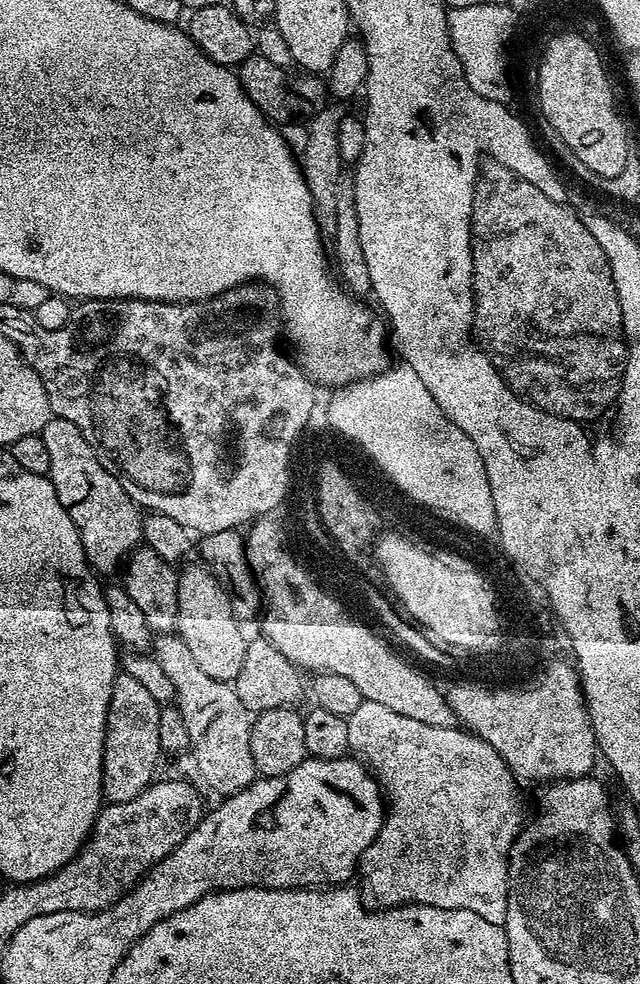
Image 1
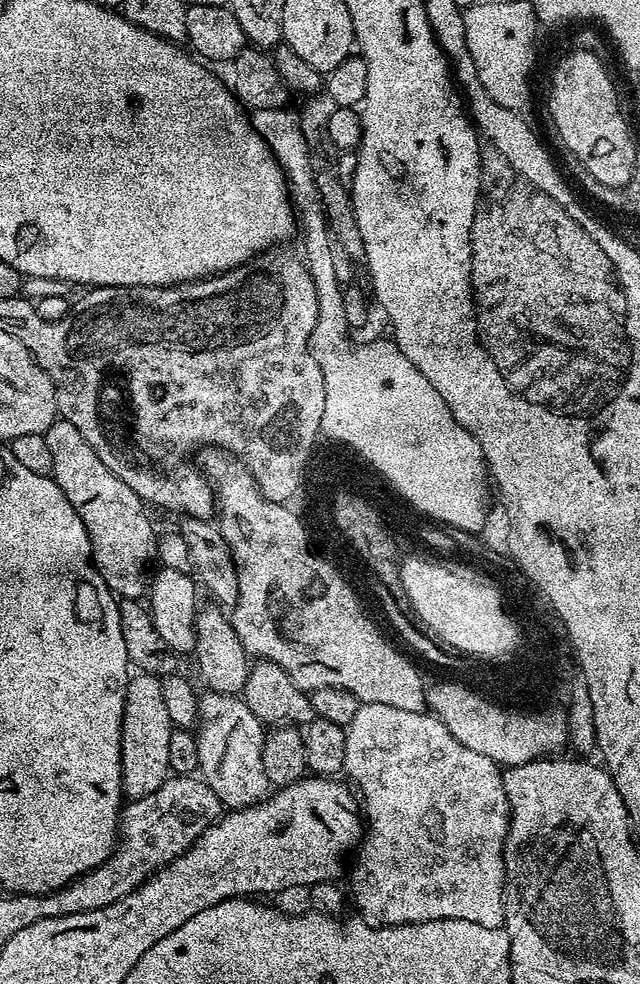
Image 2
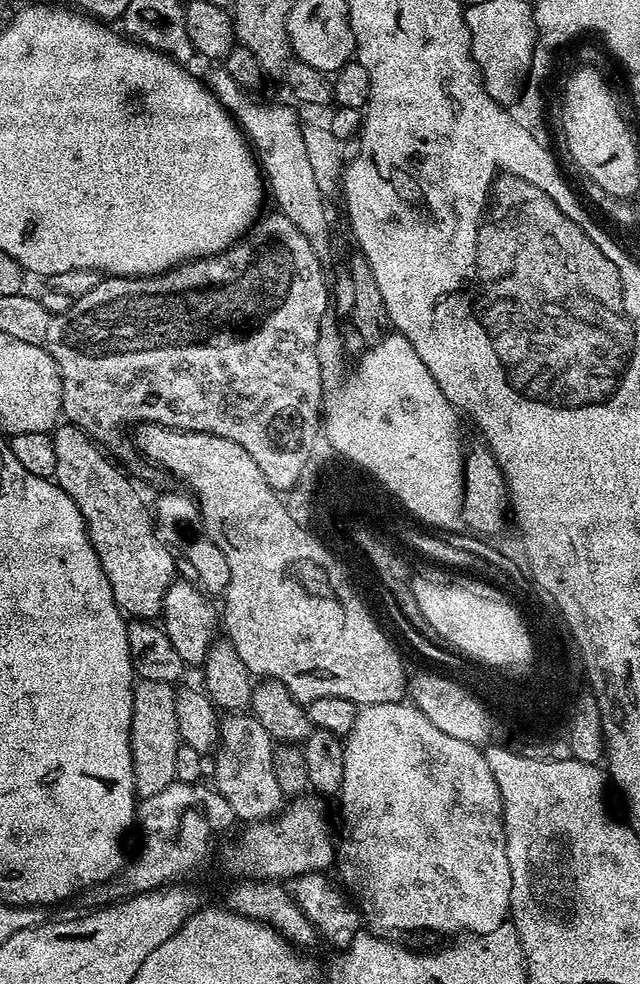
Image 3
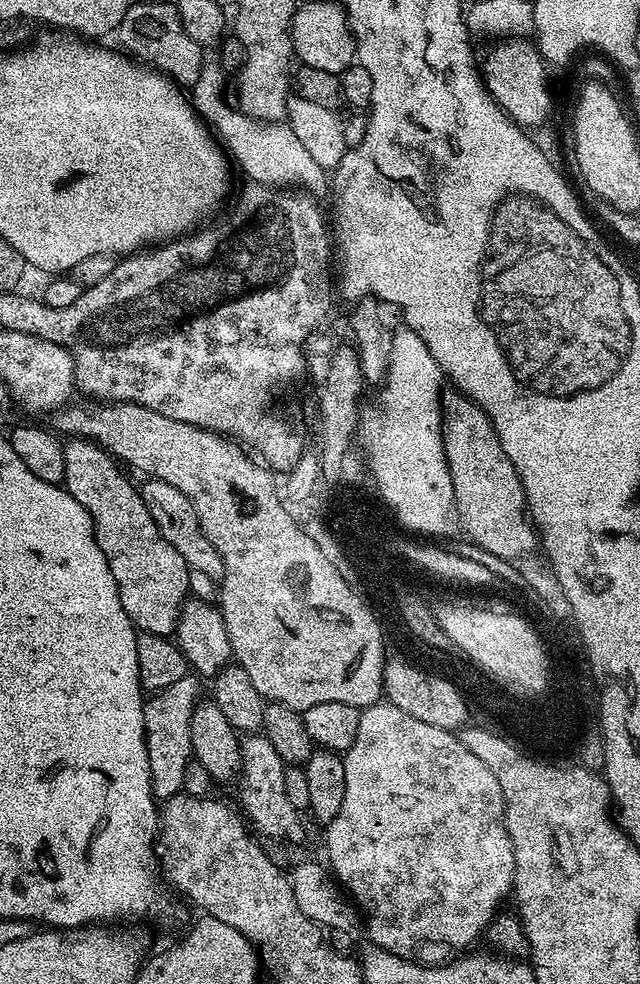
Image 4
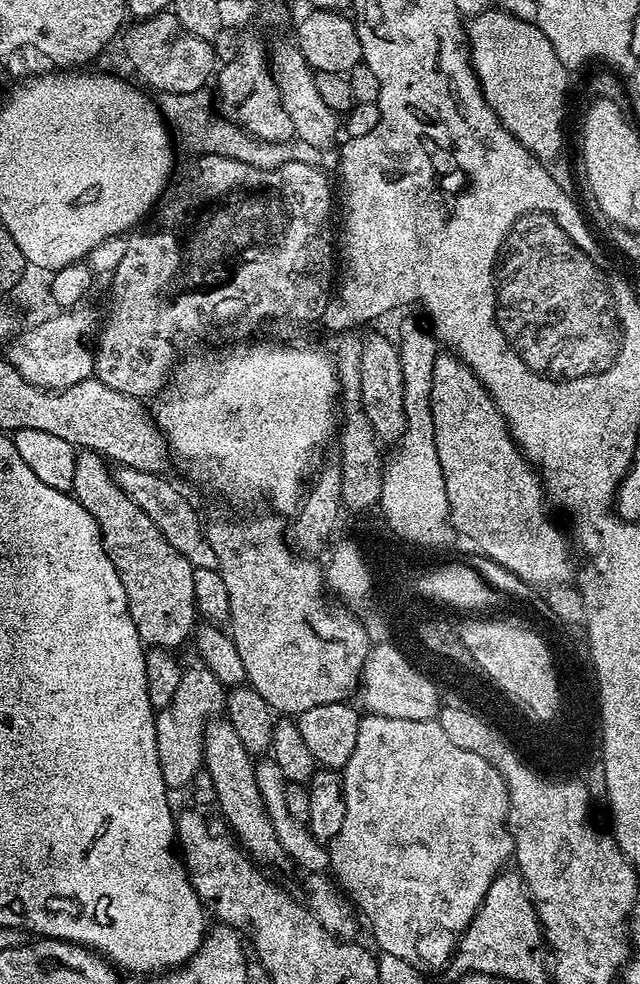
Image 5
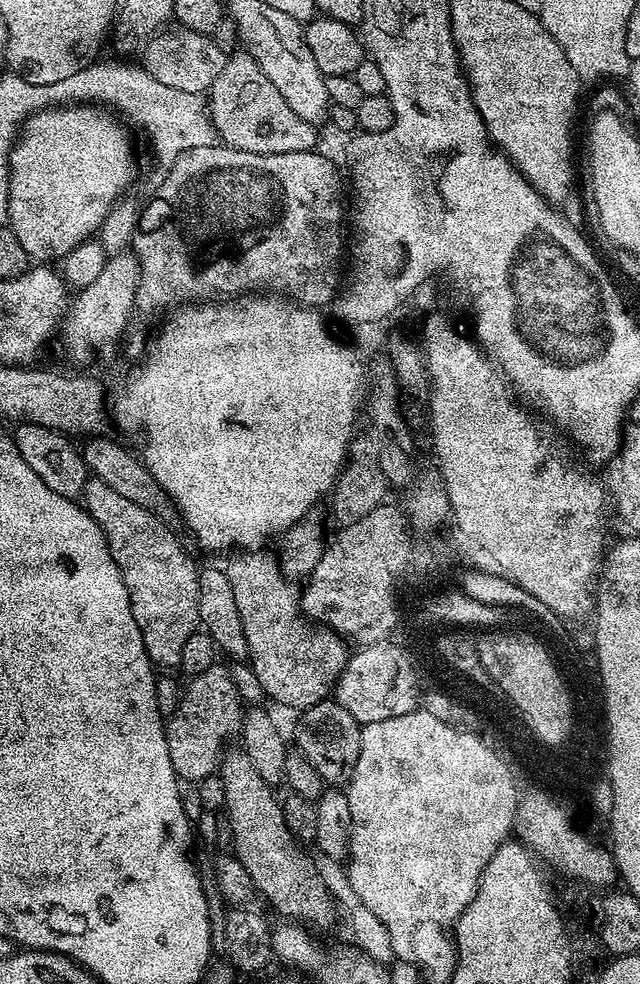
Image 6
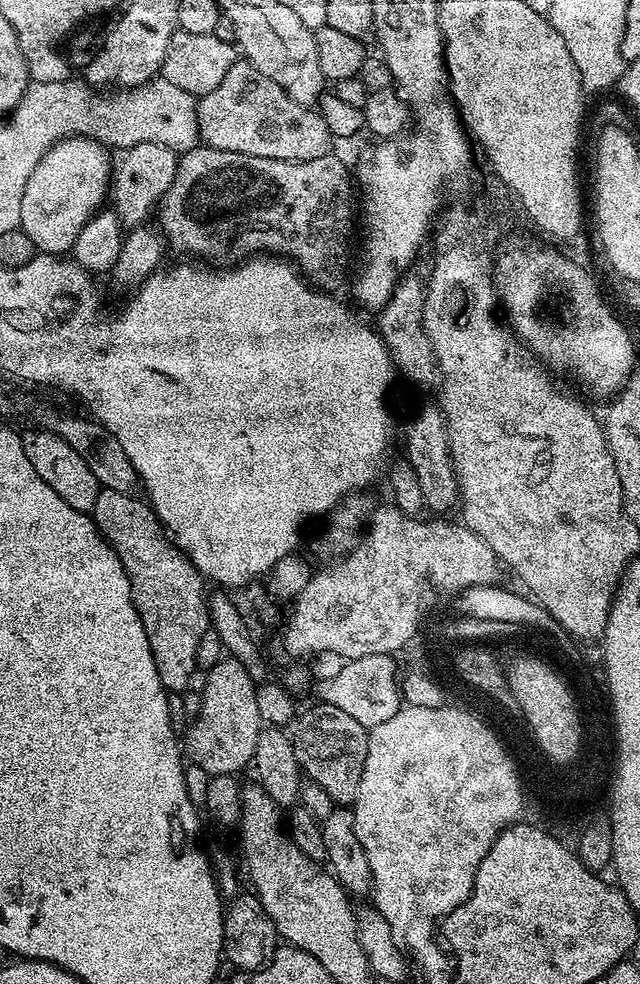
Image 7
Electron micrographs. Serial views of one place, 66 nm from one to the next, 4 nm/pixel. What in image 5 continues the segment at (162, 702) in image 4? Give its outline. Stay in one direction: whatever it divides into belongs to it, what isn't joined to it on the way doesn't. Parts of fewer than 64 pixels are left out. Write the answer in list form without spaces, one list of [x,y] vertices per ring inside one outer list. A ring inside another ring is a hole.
[[[195,666],[188,668],[182,674],[178,682],[178,690],[174,693],[174,698],[170,706],[159,709],[156,714],[156,737],[158,738],[158,762],[162,766],[162,778],[170,790],[176,788],[187,789],[191,780],[200,769],[204,768],[204,725],[210,718],[216,718],[225,711],[226,708],[226,686],[209,668]]]

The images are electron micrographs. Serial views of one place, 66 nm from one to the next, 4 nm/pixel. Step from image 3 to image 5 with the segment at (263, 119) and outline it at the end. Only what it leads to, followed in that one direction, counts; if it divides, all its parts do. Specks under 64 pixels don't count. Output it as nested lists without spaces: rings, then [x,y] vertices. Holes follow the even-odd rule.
[[[208,90],[191,92],[190,94],[178,94],[177,92],[159,93],[158,107],[163,112],[164,119],[169,129],[174,133],[175,139],[179,143],[181,140],[192,151],[192,154],[234,158],[259,168],[277,168],[291,160],[314,165],[321,163],[321,149],[307,145],[306,142],[300,139],[293,138],[283,144],[279,144],[278,142],[259,140],[250,133],[243,132],[233,120],[228,120],[224,115],[217,114],[214,111],[214,96],[213,93],[211,96]]]

